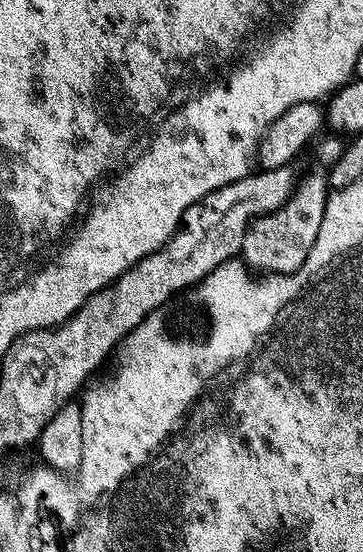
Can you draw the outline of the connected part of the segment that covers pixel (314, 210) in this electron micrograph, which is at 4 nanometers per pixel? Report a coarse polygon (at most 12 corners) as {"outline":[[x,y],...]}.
{"outline":[[302,175],[282,208],[256,217],[239,253],[285,276],[311,254],[330,191]]}

